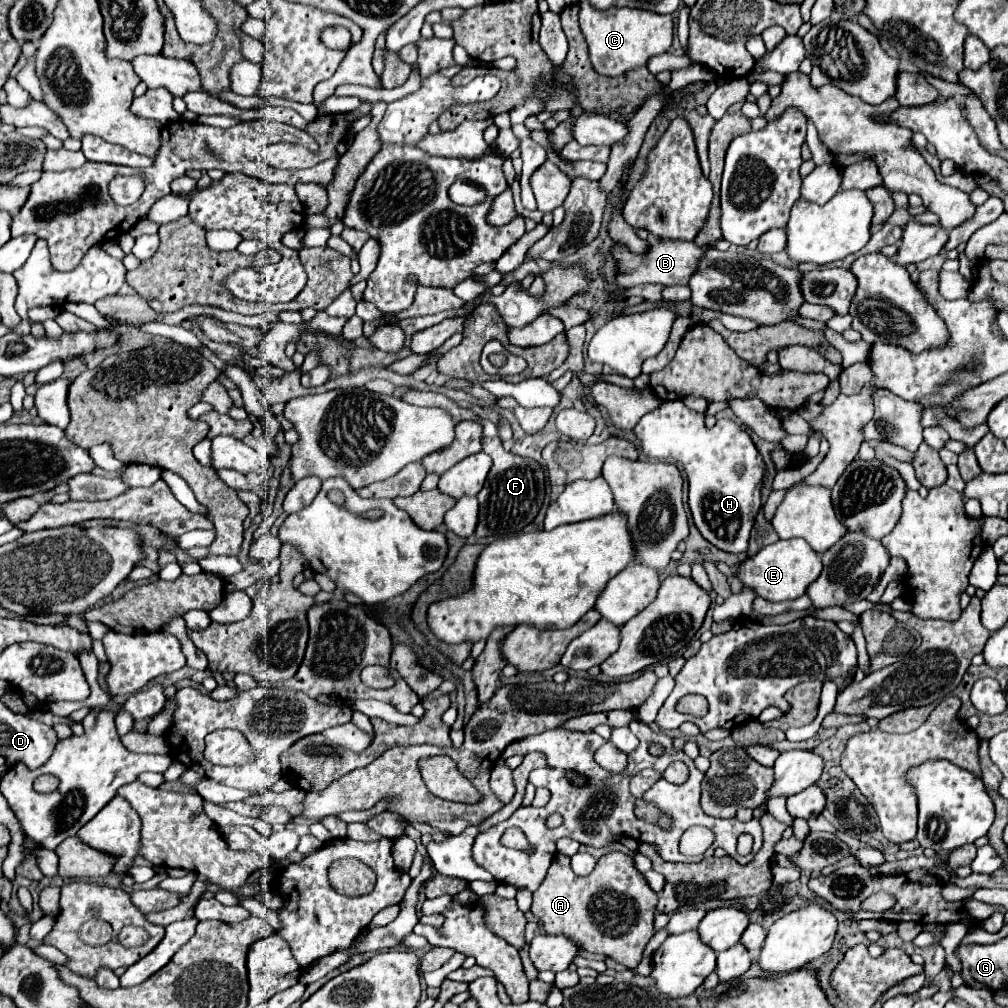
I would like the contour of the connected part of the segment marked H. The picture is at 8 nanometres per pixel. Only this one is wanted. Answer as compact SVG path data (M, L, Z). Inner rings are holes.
M680 400L662 402L654 412L642 416L634 432L646 456L672 456L684 462L690 482L688 504L700 534L722 552L746 552L750 530L760 510L760 490L766 470L752 438L728 418L706 428L702 414L688 410Z

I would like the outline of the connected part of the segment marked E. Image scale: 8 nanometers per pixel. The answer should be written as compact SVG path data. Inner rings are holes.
M804 538L778 540L766 548L762 548L754 558L748 558L740 564L740 580L744 586L750 586L758 592L758 596L770 602L784 602L800 598L806 588L820 576L822 560L820 554L812 550L812 546Z

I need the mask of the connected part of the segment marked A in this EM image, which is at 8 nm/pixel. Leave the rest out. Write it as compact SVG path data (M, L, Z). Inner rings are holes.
M622 852L604 854L588 876L576 876L570 868L570 860L564 854L556 854L542 886L532 894L530 912L542 922L548 934L566 934L574 942L578 942L582 950L608 956L634 970L640 964L644 948L654 934L652 922L654 922L654 912L656 912L656 902L658 902L656 892L648 886L644 876L634 868L632 856L626 856Z

